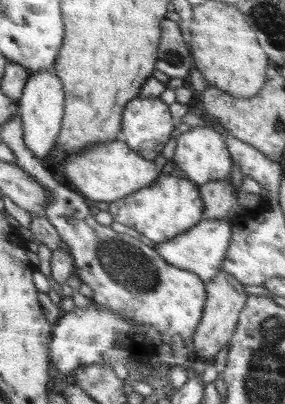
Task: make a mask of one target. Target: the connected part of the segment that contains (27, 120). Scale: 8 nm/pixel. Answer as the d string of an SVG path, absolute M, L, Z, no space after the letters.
M54 71L30 73L21 98L19 98L19 111L25 146L35 155L36 159L43 161L44 158L47 158L47 154L54 149L64 114L63 83Z

